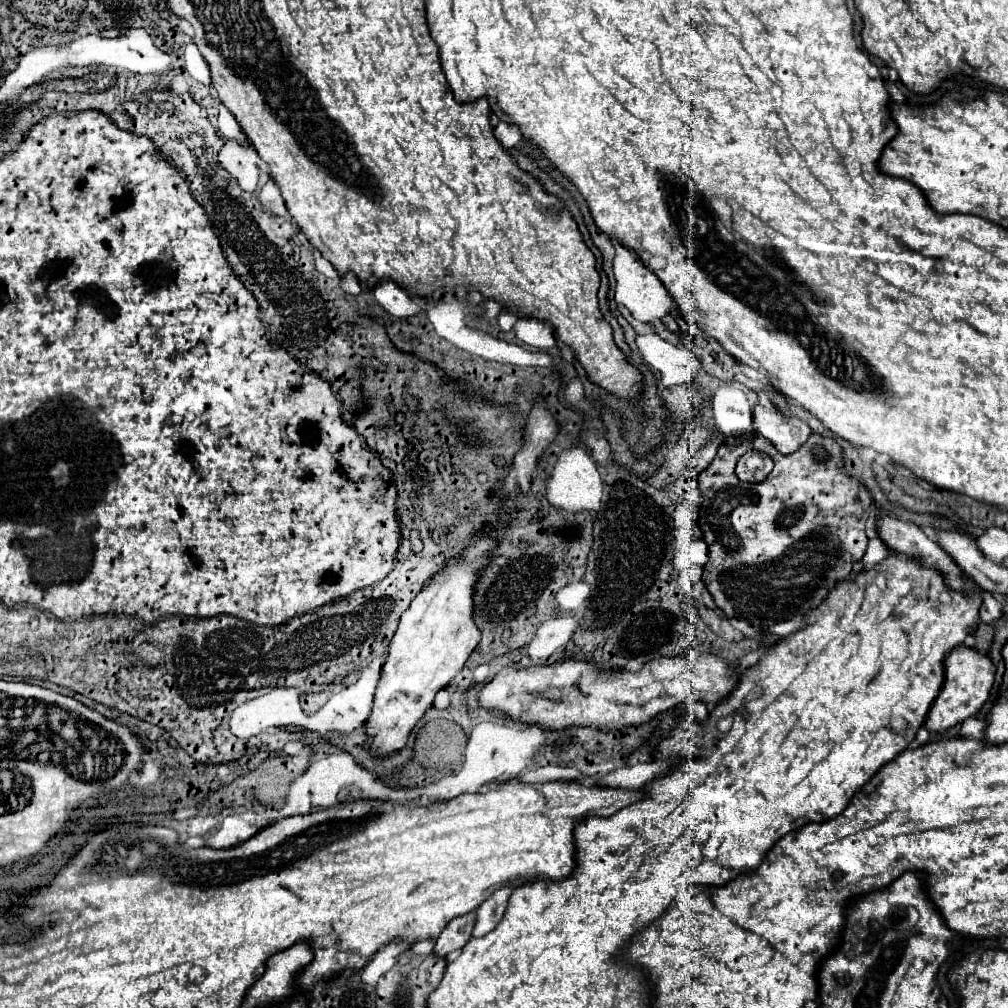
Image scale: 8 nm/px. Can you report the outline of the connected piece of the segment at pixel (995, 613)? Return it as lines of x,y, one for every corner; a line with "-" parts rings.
979,588
979,594
983,598
983,604
981,604
981,610
979,610
979,616
981,616
981,622
993,622
1001,616
1001,602
987,590
981,590

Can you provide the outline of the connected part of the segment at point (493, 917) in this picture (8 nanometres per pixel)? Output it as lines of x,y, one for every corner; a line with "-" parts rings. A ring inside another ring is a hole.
499,888
499,892
491,894
479,908
477,908
477,920
473,928
473,936
485,936
489,934
499,920
503,918
503,912
507,908
507,900
511,896
513,888

